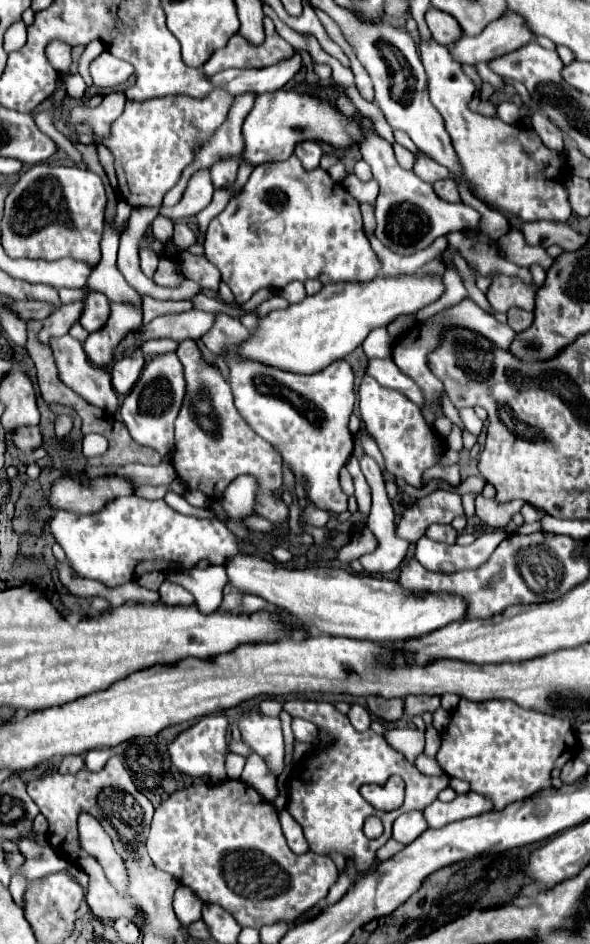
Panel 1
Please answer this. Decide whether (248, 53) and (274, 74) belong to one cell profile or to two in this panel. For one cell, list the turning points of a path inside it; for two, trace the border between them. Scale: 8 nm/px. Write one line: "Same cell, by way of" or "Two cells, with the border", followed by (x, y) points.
Two cells, with the border (210, 78), (221, 71), (232, 68), (252, 69), (269, 67), (269, 65), (277, 64), (279, 61), (292, 57), (296, 51)

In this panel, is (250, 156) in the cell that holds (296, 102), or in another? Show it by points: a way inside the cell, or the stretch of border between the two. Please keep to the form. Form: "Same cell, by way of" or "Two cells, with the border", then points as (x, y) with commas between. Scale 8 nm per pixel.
Same cell, by way of (250, 148)

